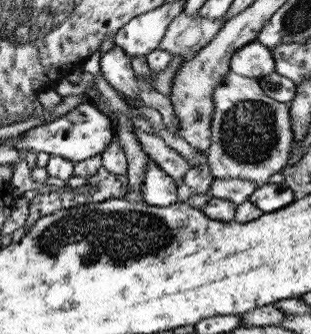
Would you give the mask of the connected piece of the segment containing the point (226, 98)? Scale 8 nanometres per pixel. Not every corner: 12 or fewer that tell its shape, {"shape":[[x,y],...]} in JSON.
{"shape":[[229,73],[213,92],[214,179],[288,166],[289,103]]}

